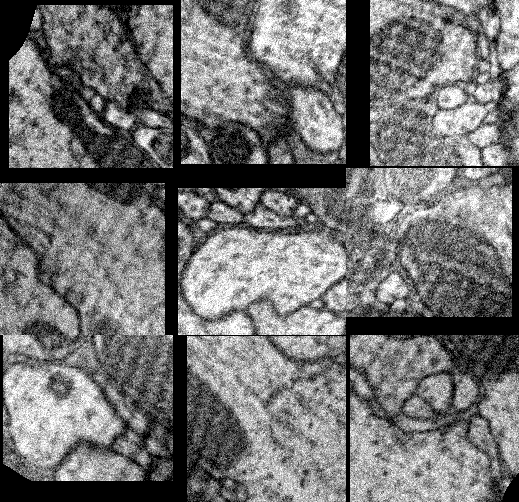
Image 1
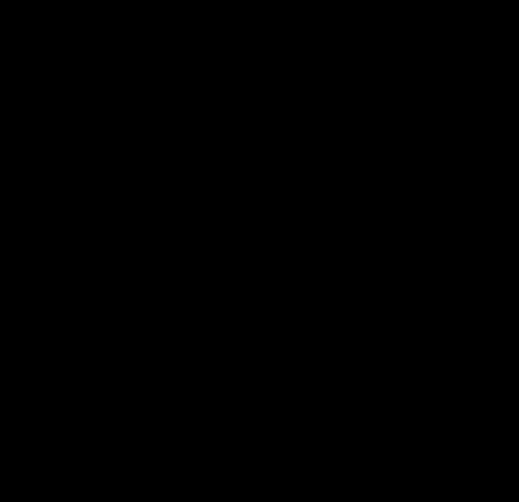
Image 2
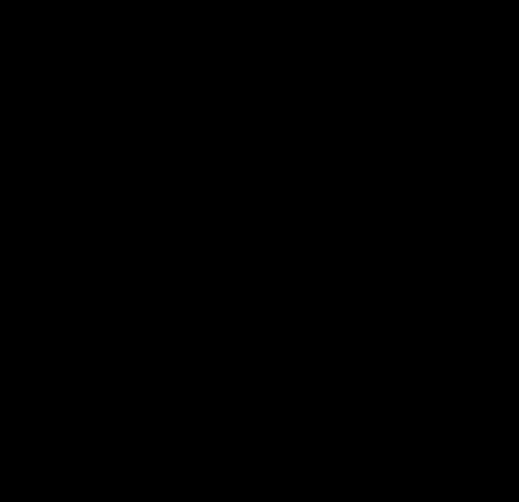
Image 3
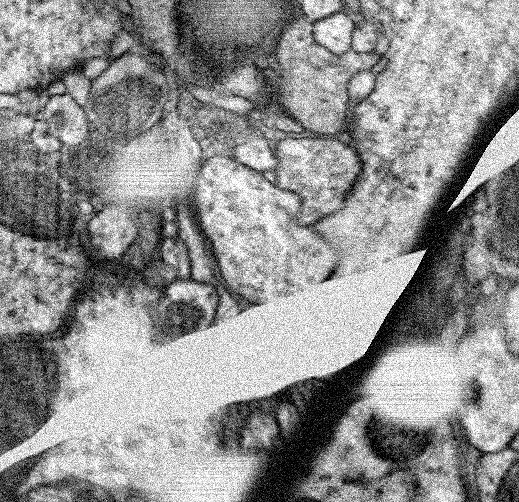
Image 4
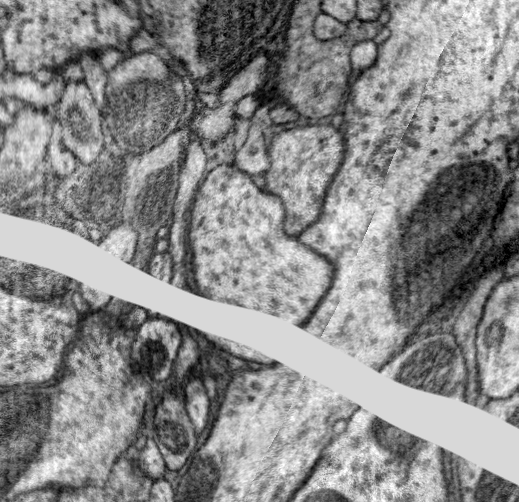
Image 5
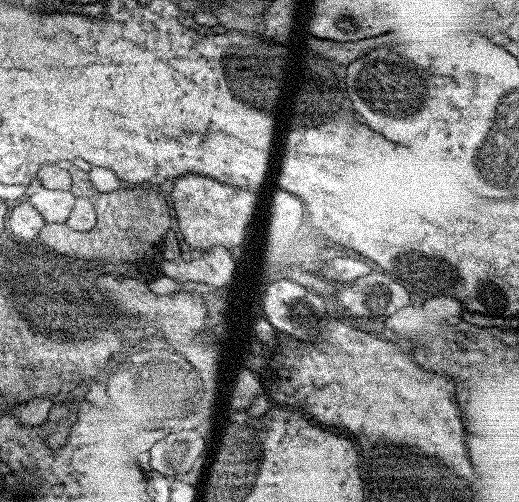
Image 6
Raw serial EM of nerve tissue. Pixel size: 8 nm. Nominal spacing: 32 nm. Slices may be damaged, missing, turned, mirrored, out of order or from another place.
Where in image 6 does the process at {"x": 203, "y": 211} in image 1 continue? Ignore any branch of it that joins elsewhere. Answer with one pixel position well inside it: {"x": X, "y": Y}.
{"x": 344, "y": 270}

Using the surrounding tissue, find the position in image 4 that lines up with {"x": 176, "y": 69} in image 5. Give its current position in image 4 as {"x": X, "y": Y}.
{"x": 158, "y": 61}

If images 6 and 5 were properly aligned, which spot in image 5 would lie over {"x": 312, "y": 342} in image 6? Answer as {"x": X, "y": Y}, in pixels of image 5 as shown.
{"x": 131, "y": 360}

